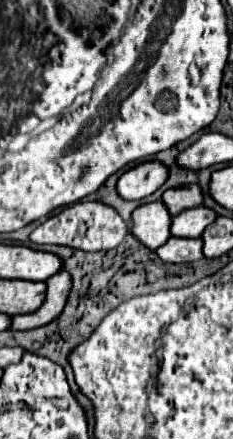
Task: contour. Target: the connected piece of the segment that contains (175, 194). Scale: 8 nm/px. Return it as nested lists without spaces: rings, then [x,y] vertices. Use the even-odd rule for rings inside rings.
[[[199,185],[173,187],[173,189],[167,189],[163,193],[163,199],[161,201],[167,205],[167,209],[169,209],[171,215],[179,215],[185,209],[203,205],[203,191],[201,191]]]

